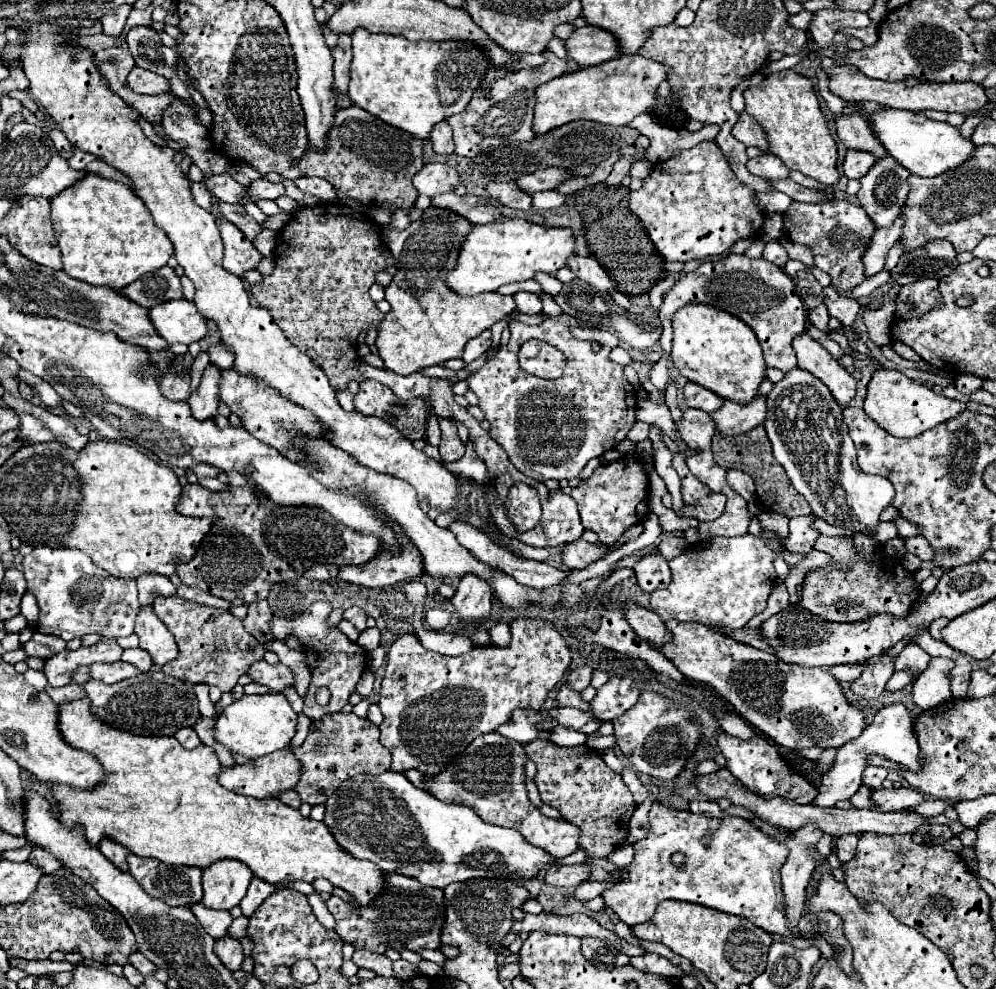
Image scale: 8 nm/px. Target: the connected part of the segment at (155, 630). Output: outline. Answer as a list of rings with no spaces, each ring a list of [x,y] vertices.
[[[153,605],[141,607],[135,619],[135,633],[141,639],[139,647],[145,649],[159,667],[177,657],[177,643],[165,623],[155,615]]]

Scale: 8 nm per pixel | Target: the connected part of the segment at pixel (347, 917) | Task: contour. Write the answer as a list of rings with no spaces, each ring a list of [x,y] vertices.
[[[385,875],[385,887],[377,895],[375,903],[361,907],[357,901],[349,903],[339,897],[327,901],[329,913],[335,917],[335,931],[341,941],[351,943],[355,949],[365,947],[367,951],[385,955],[389,947],[401,951],[403,947],[417,953],[421,949],[441,949],[441,929],[445,923],[445,899],[443,891],[427,887],[413,877]]]

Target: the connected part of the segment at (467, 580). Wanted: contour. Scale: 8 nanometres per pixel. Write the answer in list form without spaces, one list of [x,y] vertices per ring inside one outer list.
[[[465,575],[451,601],[463,619],[481,619],[491,611],[491,587],[477,575]]]

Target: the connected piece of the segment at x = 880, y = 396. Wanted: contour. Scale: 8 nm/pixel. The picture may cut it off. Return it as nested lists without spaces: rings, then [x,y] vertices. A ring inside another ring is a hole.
[[[877,369],[867,385],[867,397],[863,409],[887,433],[909,439],[961,415],[967,409],[967,405],[961,401],[947,399],[945,395],[937,395],[933,389],[907,379],[901,371]]]

